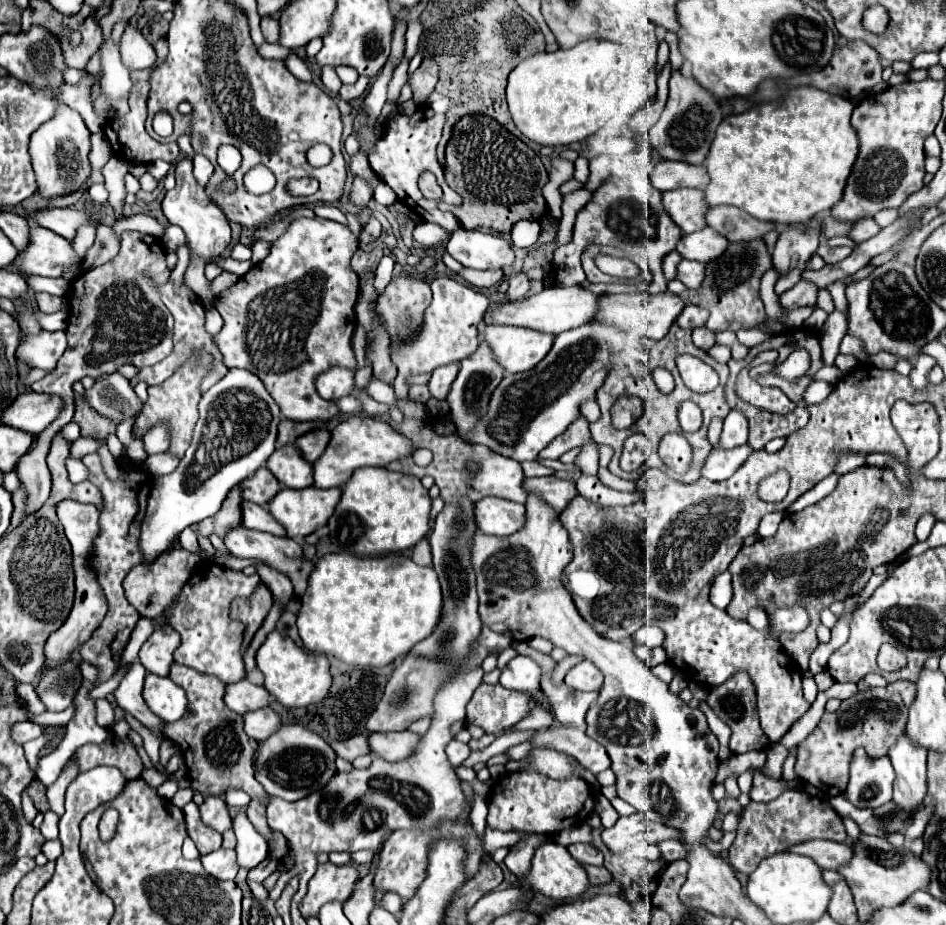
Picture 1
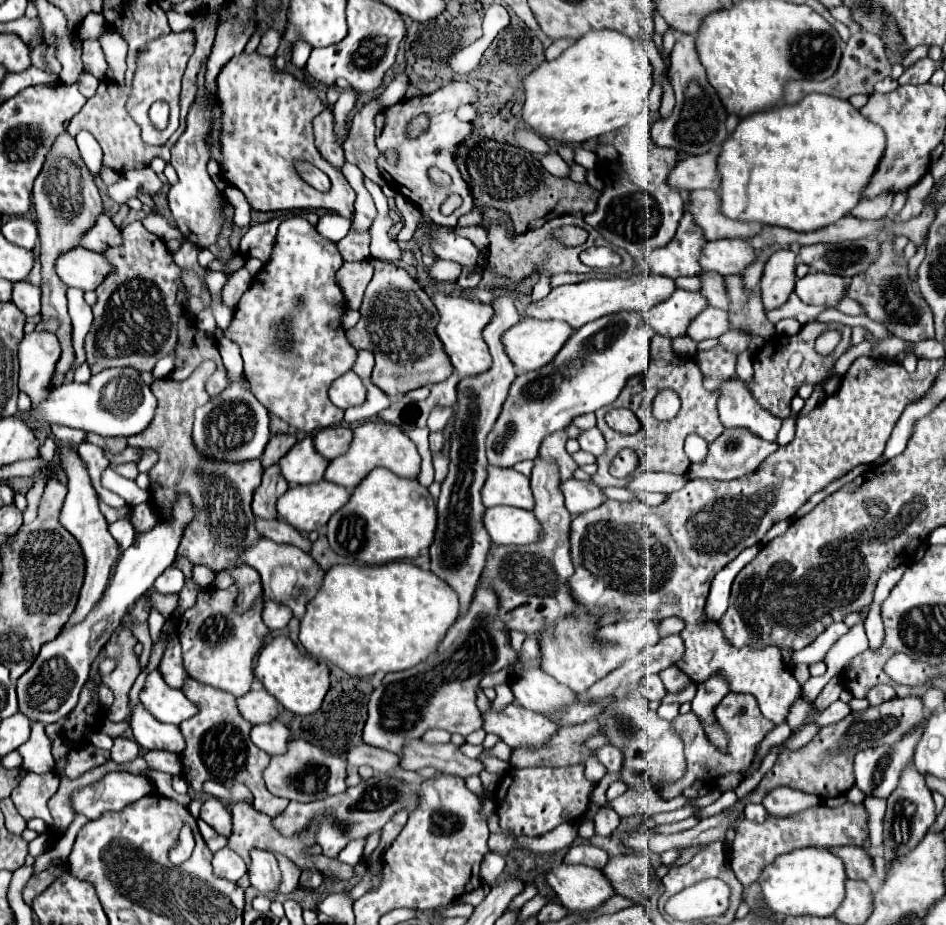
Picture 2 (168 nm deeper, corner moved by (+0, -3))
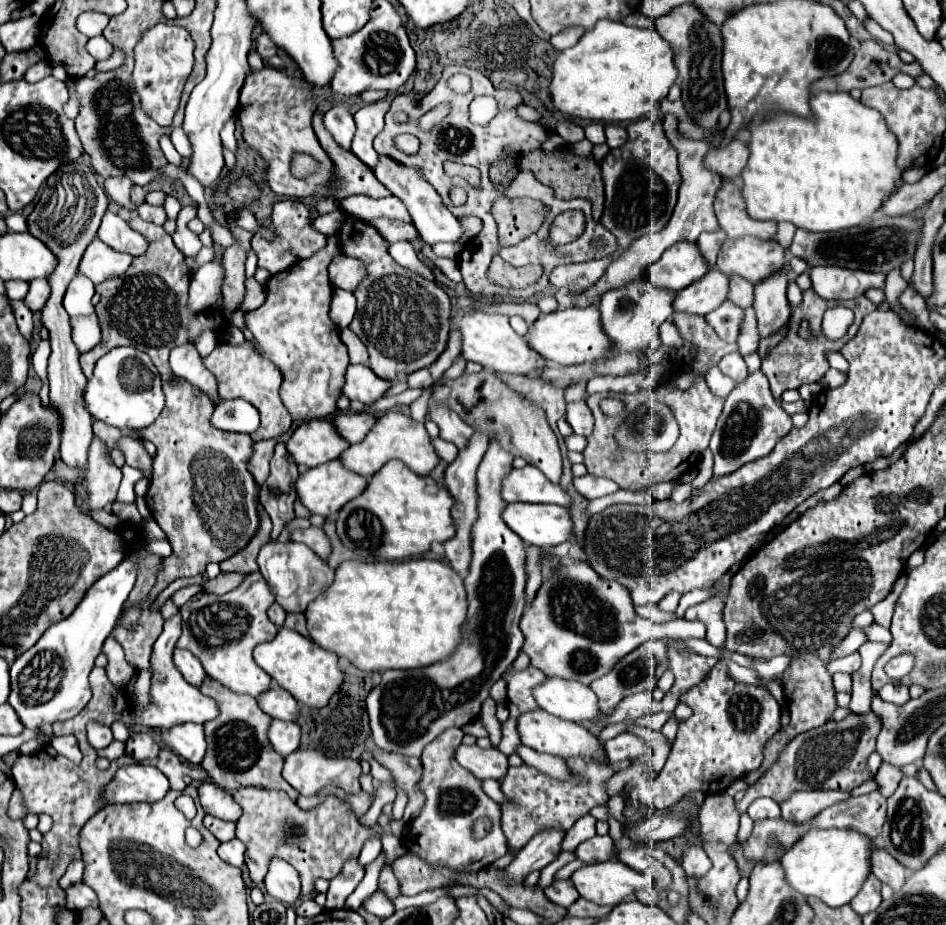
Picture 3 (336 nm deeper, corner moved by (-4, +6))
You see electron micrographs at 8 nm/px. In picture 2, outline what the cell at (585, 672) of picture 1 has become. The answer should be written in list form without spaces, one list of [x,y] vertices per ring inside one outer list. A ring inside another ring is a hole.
[[[570,615],[560,619],[554,629],[540,637],[542,649],[542,671],[552,675],[558,683],[572,689],[576,695],[584,693],[594,681],[606,677],[610,671],[622,665],[624,649],[620,645],[602,645],[594,639],[596,631],[596,617],[594,615]]]

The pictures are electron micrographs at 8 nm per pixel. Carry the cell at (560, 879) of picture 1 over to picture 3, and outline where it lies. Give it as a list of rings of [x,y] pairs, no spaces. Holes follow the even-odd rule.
[[[620,860],[584,866],[572,874],[572,882],[582,898],[600,906],[616,906],[636,890],[652,888],[656,884],[652,876],[634,872]]]

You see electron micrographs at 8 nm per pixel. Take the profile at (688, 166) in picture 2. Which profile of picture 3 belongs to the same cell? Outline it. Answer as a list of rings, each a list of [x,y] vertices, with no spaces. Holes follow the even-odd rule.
[[[734,140],[730,142],[730,146],[726,148],[714,148],[708,156],[706,156],[706,166],[710,170],[714,170],[716,174],[720,174],[722,178],[738,178],[742,168],[746,166],[746,160],[750,156],[748,144],[742,140]]]

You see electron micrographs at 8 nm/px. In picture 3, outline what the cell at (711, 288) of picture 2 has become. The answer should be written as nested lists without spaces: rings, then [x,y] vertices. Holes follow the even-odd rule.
[[[730,276],[730,294],[728,300],[732,300],[740,308],[750,308],[754,304],[754,286],[746,282],[740,276]]]

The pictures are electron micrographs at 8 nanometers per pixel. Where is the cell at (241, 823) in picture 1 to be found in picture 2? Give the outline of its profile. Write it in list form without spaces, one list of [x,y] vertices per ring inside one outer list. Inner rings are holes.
[[[250,849],[248,877],[252,887],[256,887],[260,893],[274,895],[280,883],[280,869],[276,857],[264,849]]]

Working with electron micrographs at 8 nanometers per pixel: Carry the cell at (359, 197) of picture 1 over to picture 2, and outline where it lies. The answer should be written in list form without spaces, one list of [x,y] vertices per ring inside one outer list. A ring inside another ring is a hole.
[[[380,95],[372,97],[360,111],[356,111],[354,119],[350,121],[350,131],[348,131],[348,139],[344,141],[344,151],[346,151],[348,163],[354,163],[356,167],[360,167],[366,179],[382,187],[386,185],[386,181],[382,179],[376,167],[378,149],[374,145],[374,133],[376,133],[374,119],[376,119],[376,113],[382,111],[378,107],[378,101],[380,101]]]

